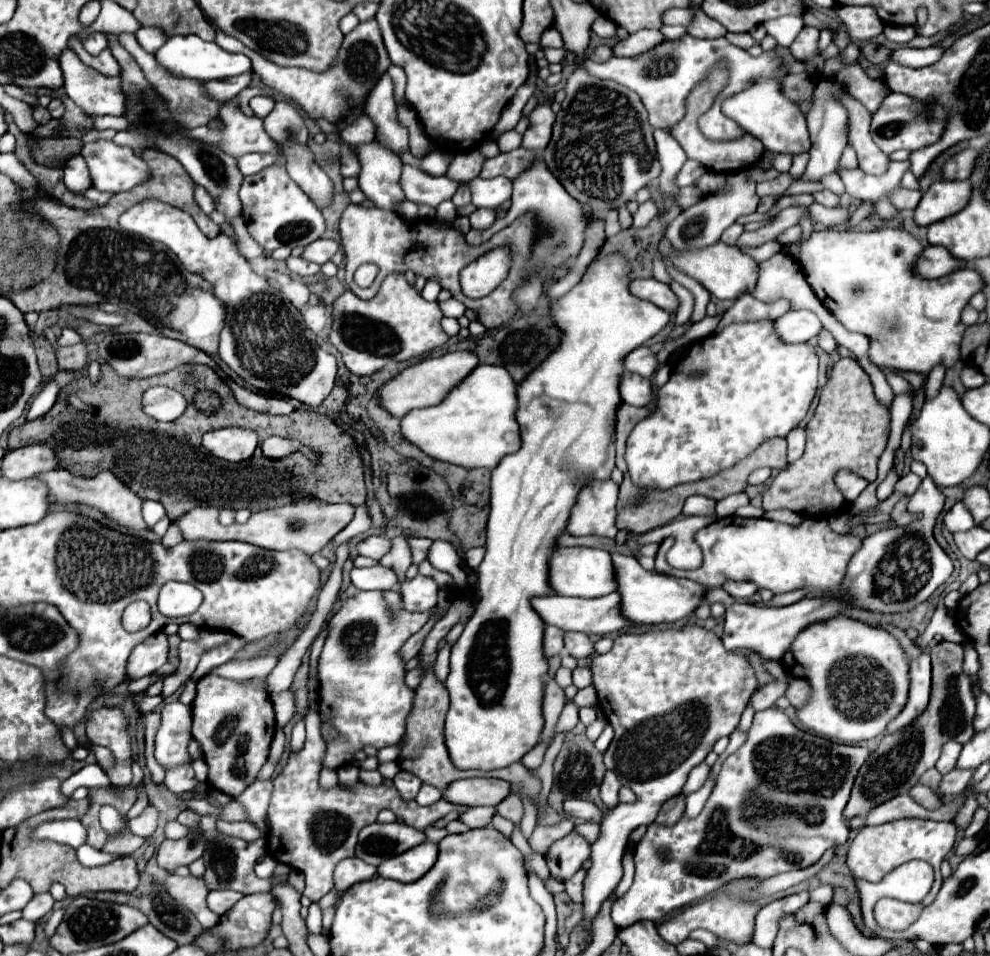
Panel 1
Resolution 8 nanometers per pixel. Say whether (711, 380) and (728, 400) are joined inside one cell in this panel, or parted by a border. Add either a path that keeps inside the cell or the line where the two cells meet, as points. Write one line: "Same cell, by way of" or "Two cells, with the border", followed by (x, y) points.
Same cell, by way of (722, 394)

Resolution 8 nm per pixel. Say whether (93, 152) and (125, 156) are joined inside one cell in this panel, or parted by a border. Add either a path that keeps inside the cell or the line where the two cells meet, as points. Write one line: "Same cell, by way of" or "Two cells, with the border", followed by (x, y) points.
Same cell, by way of (109, 154)

